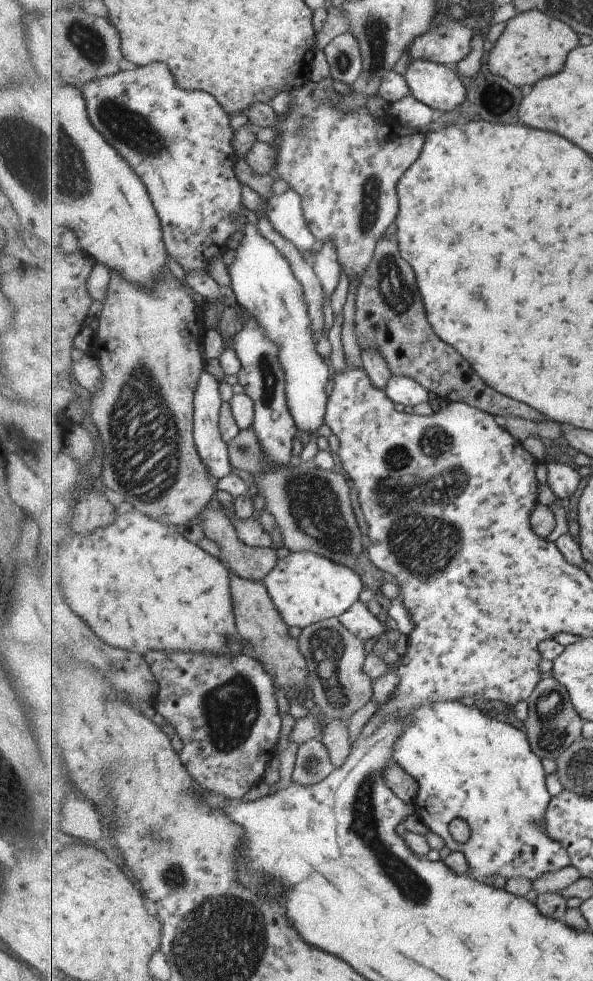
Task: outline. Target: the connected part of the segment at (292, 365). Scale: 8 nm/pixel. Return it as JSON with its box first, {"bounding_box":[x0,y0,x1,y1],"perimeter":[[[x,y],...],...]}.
{"bounding_box":[232,220,334,434],"perimeter":[[[245,220],[239,238],[242,245],[238,248],[237,261],[232,265],[232,289],[234,290],[240,305],[244,306],[259,325],[265,328],[269,339],[273,340],[279,348],[279,357],[284,365],[288,377],[288,396],[292,406],[293,415],[300,431],[307,433],[324,434],[327,430],[326,417],[331,394],[328,394],[328,380],[333,378],[334,371],[330,364],[318,352],[318,344],[314,338],[314,318],[310,316],[310,308],[306,302],[304,284],[296,278],[294,268],[290,266],[288,258],[274,246],[268,238],[260,234],[258,226],[254,226]]]}

